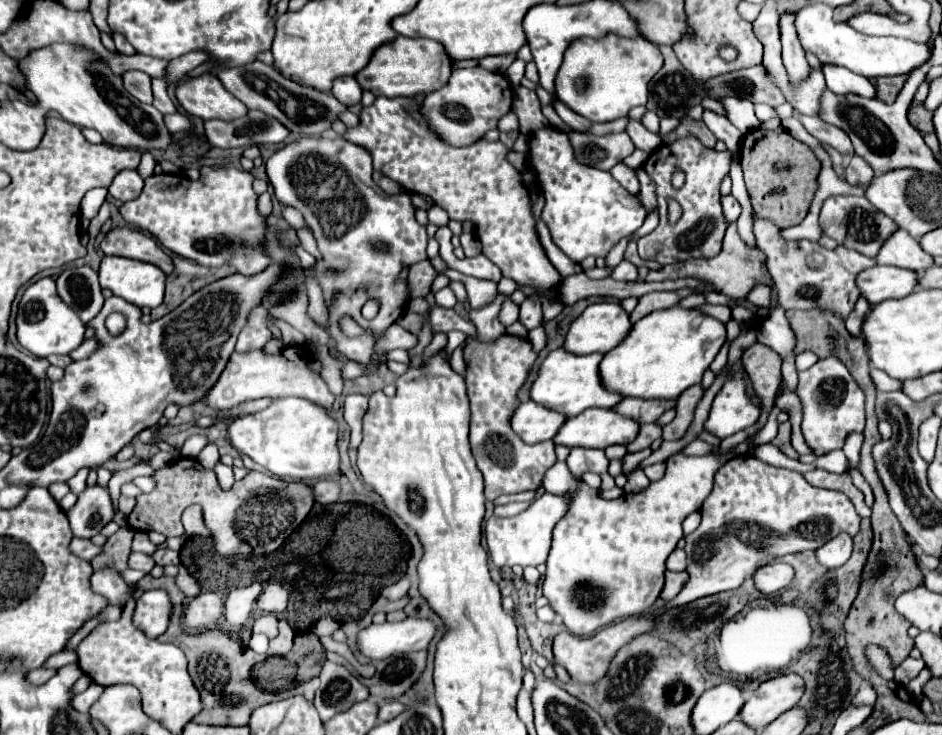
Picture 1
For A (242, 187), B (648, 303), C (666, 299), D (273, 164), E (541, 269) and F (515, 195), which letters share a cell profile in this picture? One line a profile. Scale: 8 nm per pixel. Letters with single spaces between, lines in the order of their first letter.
A
B C
D
E F

